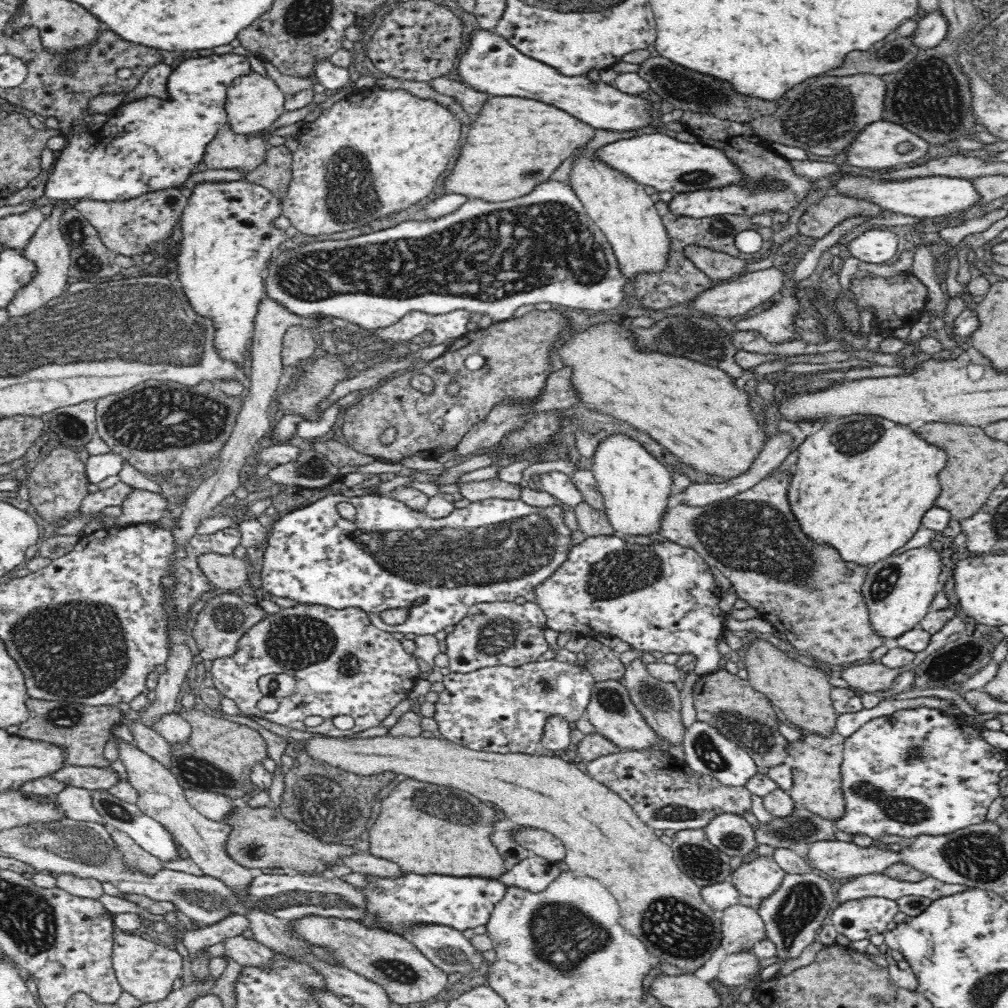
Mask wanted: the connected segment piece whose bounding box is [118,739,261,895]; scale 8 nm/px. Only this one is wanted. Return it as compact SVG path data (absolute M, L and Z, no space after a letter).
M119 739L118 753L122 766L126 770L127 781L137 790L137 805L139 810L147 816L154 818L171 832L177 844L181 845L191 858L201 869L204 875L216 877L228 884L230 889L238 891L240 895L245 895L245 888L256 876L261 874L260 870L247 869L230 857L226 850L226 842L233 827L224 822L215 822L199 814L188 802L185 790L176 782L173 773L139 750L132 743L127 743Z

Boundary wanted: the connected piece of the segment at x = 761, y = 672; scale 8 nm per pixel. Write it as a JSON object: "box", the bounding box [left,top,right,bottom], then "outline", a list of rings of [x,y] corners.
{"box":[742,637,838,736],"outline":[[[757,637],[748,642],[742,658],[748,673],[749,684],[764,694],[774,705],[780,708],[786,719],[802,730],[832,736],[836,729],[838,715],[834,711],[829,678],[814,667],[808,667],[792,656],[790,652],[781,650],[776,644]]]}

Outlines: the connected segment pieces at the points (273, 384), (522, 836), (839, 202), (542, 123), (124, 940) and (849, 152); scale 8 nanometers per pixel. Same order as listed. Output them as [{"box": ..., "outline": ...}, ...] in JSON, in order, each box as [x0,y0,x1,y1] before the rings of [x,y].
[{"box":[171,296,300,560],"outline":[[[269,296],[259,302],[253,320],[254,334],[252,334],[252,348],[250,350],[253,359],[250,362],[252,372],[249,377],[248,394],[246,394],[235,418],[233,431],[221,448],[220,464],[217,470],[201,478],[202,482],[193,489],[182,506],[181,514],[177,517],[176,524],[171,530],[173,538],[171,560],[181,560],[186,557],[186,544],[196,536],[200,522],[218,513],[218,507],[222,500],[232,496],[242,486],[243,481],[239,476],[240,468],[258,448],[258,441],[268,432],[270,426],[268,406],[270,406],[272,394],[278,388],[278,382],[280,382],[280,376],[284,370],[284,363],[281,359],[282,342],[286,332],[295,324],[300,324],[298,315],[288,310],[288,307],[284,307]]]},{"box":[511,824,565,862],"outline":[[[512,824],[511,838],[532,854],[550,862],[562,860],[565,848],[562,841],[553,834],[532,827]]]},{"box":[798,195,882,240],"outline":[[[826,195],[818,204],[808,206],[804,210],[798,222],[799,234],[820,240],[851,218],[870,219],[880,212],[882,209],[878,205],[868,203],[866,200]]]},{"box":[442,96,593,202],"outline":[[[490,96],[473,117],[459,156],[442,180],[444,192],[484,202],[528,195],[538,184],[548,182],[554,170],[593,134],[591,126],[554,106],[529,98]]]},{"box":[112,914,182,1004],"outline":[[[112,914],[112,965],[121,990],[128,992],[143,1004],[164,1000],[172,991],[172,983],[182,972],[182,958],[175,950],[131,935],[115,923]]]},{"box":[843,121,933,168],"outline":[[[874,121],[862,127],[860,132],[847,144],[843,150],[844,160],[850,166],[860,168],[892,168],[897,164],[908,164],[922,156],[933,154],[933,148],[924,139],[913,132],[892,122]]]}]

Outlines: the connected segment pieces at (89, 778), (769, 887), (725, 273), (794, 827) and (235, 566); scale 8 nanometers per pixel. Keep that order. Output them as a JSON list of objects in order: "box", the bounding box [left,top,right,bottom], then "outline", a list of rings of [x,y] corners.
[{"box":[54,764,120,791],"outline":[[[84,764],[67,765],[64,770],[54,773],[68,787],[80,787],[89,791],[108,790],[120,783],[120,775],[112,767],[92,767]]]},{"box":[729,855,785,898],"outline":[[[758,855],[755,859],[741,863],[731,872],[729,881],[745,897],[766,898],[778,888],[785,870],[770,856]]]},{"box":[683,245,746,280],"outline":[[[686,245],[683,248],[684,257],[711,280],[730,280],[736,278],[746,266],[744,259],[732,257],[729,254],[714,249],[696,245]]]},{"box":[753,806,836,848],"outline":[[[796,806],[792,814],[774,820],[774,823],[770,824],[759,822],[753,830],[756,844],[788,848],[789,844],[796,842],[810,844],[816,841],[835,840],[836,825],[806,808]]]},{"box":[198,552,248,590],"outline":[[[209,552],[198,558],[198,566],[209,582],[218,588],[233,590],[248,583],[246,561],[230,554]]]}]

